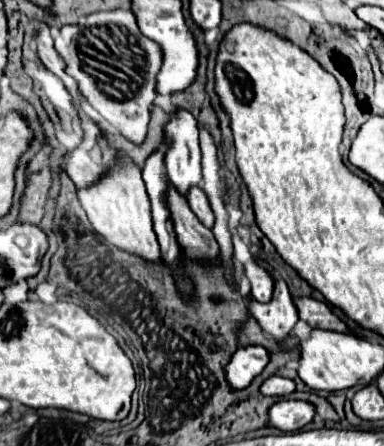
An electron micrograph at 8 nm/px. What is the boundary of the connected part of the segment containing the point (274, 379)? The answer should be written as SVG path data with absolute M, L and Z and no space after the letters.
M280 375L268 377L260 387L260 393L270 395L270 397L284 397L292 391L294 391L294 381L286 379L286 377L280 377Z

